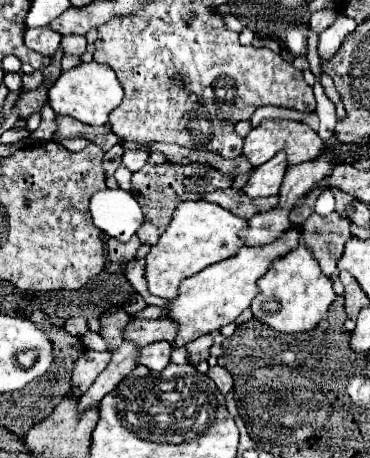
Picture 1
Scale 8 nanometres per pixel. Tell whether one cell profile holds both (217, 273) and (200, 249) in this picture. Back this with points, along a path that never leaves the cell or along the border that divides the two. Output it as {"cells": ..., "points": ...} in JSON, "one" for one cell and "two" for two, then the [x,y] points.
{"cells":"two","points":[[180,289],[184,280],[203,272],[204,268],[209,268],[212,264],[216,264],[216,262],[231,258],[245,245]]}

